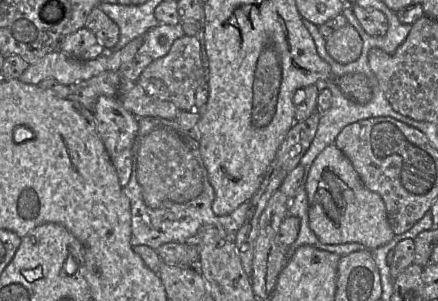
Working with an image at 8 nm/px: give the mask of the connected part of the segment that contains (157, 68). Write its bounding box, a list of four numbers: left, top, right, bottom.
[140,35,207,111]

